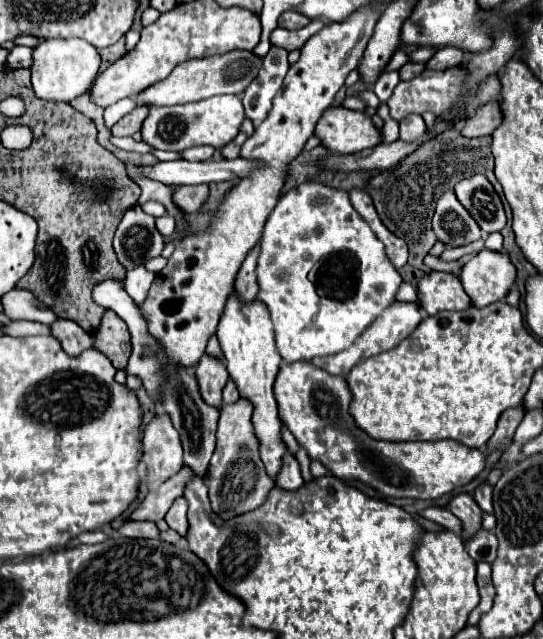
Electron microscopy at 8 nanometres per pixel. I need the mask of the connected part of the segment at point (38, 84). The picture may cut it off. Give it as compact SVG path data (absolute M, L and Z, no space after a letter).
M45 39L35 47L35 59L31 65L33 91L39 99L49 103L71 103L71 99L79 99L89 93L97 79L99 65L99 51L83 39Z

